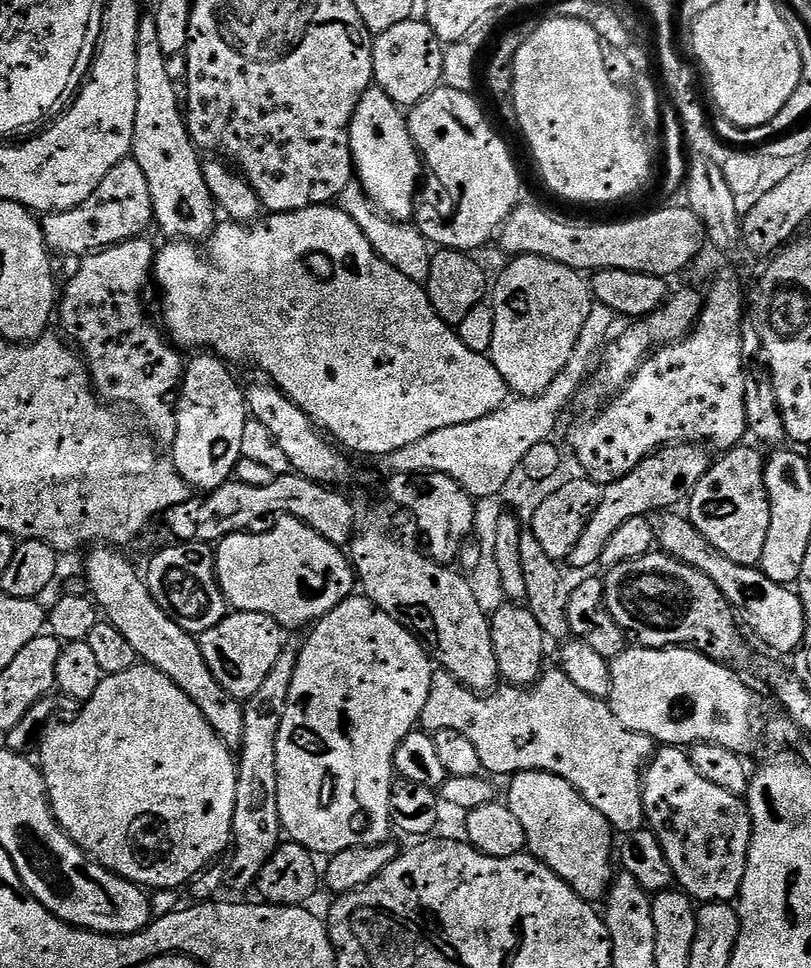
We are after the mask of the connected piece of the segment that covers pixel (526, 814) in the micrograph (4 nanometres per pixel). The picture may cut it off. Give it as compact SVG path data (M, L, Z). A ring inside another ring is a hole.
M518 772L509 784L506 803L526 830L527 851L554 870L583 900L603 901L614 879L614 829L607 818L566 778L552 772Z

